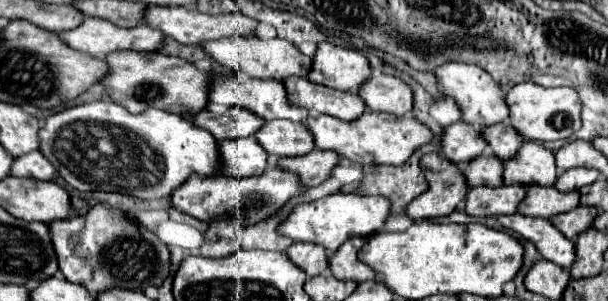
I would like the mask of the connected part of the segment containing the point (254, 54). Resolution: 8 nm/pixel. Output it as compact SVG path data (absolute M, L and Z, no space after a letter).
M222 38L218 42L206 42L204 50L212 60L220 62L222 66L234 72L246 72L252 78L274 78L274 80L286 80L288 76L306 78L312 68L312 58L304 56L296 46L290 46L290 42L282 42L282 38L274 38L274 40Z

